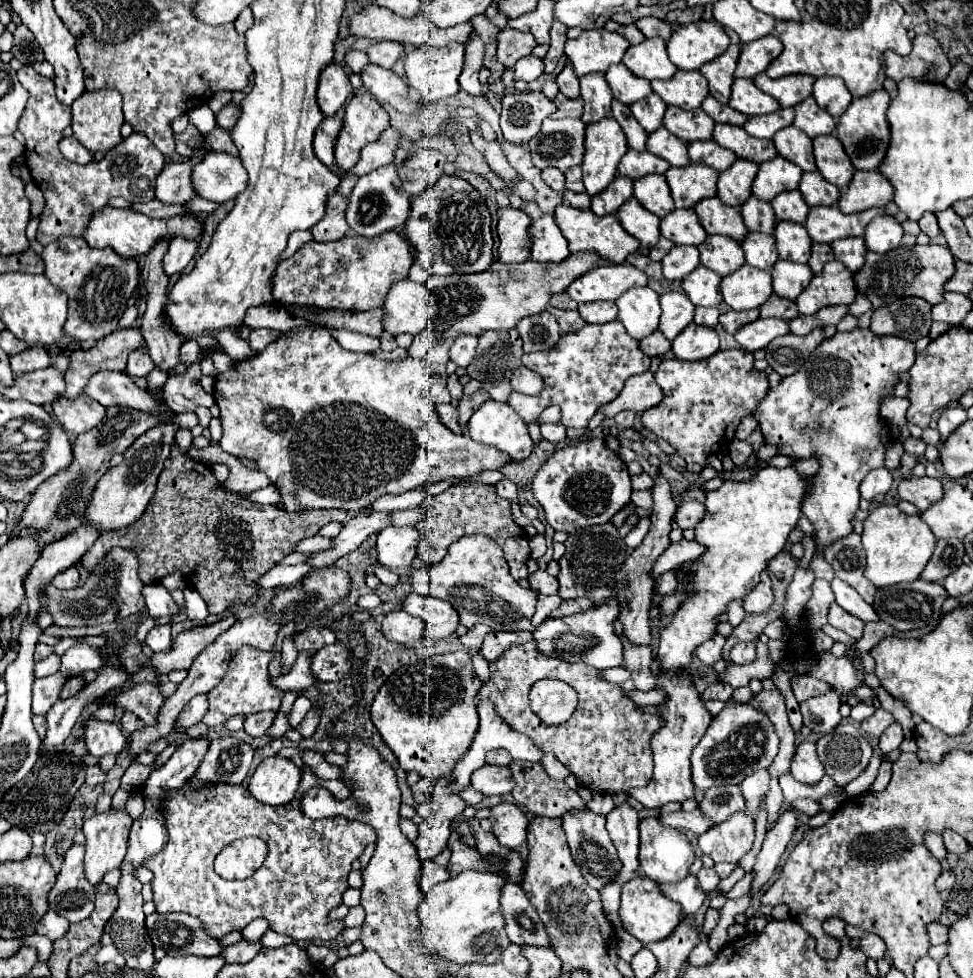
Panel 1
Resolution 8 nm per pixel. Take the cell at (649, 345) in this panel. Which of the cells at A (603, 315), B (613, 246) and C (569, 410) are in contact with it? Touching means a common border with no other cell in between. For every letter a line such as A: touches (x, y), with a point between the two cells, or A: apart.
A: apart
B: apart
C: touches (642, 350)

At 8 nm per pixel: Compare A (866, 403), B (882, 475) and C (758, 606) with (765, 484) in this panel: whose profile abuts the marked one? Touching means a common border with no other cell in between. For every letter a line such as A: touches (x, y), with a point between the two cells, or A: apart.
A: touches (802, 498)
B: apart
C: touches (754, 587)

